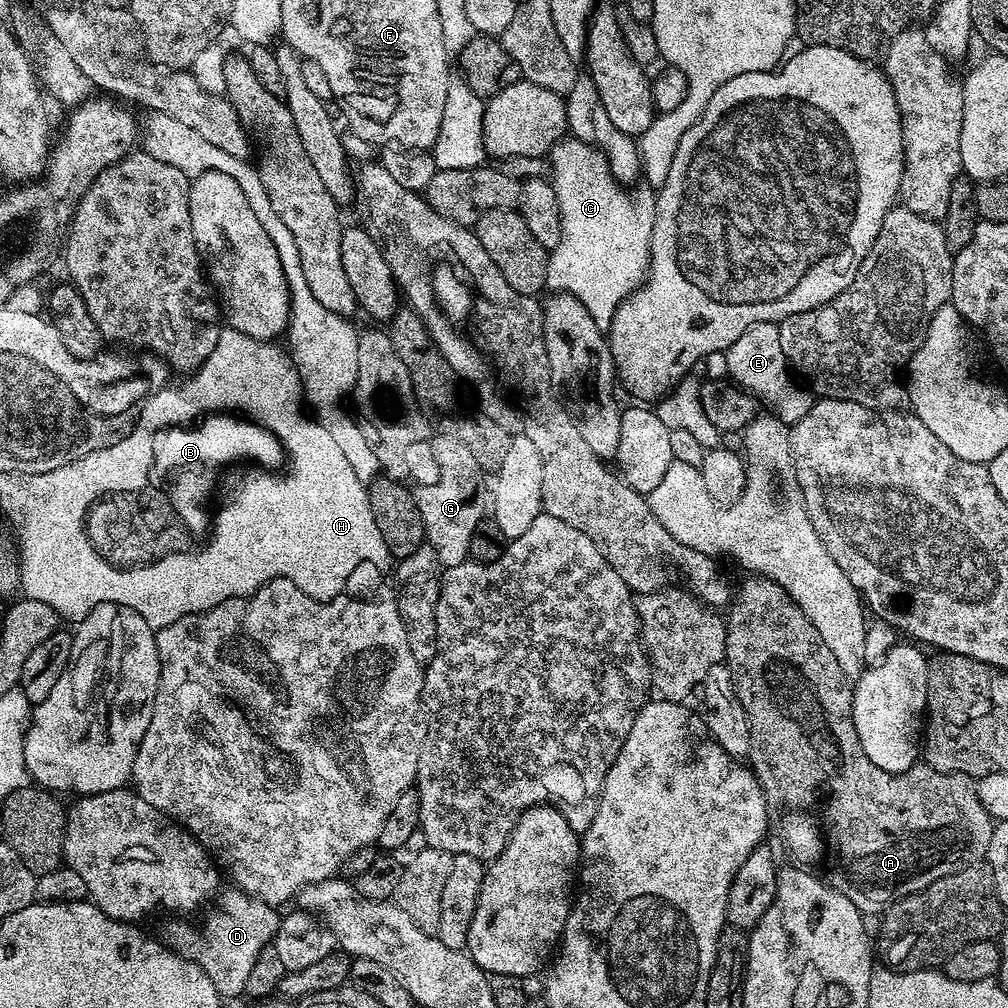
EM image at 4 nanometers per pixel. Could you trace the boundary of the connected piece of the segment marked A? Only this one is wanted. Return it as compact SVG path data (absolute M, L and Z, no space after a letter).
M755 574L747 577L735 589L734 595L726 609L726 646L724 647L723 663L729 668L732 679L732 690L737 696L738 702L745 711L746 722L749 723L749 750L746 755L747 763L750 765L756 781L762 786L764 797L768 803L768 819L774 832L780 835L784 848L793 865L805 870L812 870L816 860L824 856L824 860L832 860L828 864L827 882L831 888L836 888L861 914L868 912L883 913L884 909L898 898L905 897L904 892L910 892L921 885L928 884L936 876L943 876L953 868L963 865L964 861L979 856L980 852L988 851L990 846L990 834L994 823L991 814L982 806L982 802L976 793L976 780L971 776L964 776L960 772L939 772L928 767L927 763L918 762L910 770L905 772L887 772L882 766L874 766L870 758L866 758L866 750L862 750L862 742L858 742L858 730L854 730L854 718L852 717L852 690L853 685L849 677L842 674L842 666L830 654L826 642L822 642L822 634L806 618L806 614L793 602L790 594L778 582L774 582L769 576L757 576Z

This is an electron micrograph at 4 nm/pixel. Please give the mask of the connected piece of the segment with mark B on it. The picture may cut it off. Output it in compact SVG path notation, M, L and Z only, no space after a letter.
M213 413L194 425L166 428L152 436L151 477L164 489L189 533L202 536L210 528L208 498L217 487L222 467L244 460L240 462L249 462L263 468L276 468L285 458L281 442L273 432L234 414Z

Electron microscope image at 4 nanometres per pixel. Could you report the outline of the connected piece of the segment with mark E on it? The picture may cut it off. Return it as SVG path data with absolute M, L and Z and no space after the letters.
M755 323L754 326L744 331L741 338L736 339L728 349L725 349L726 372L732 376L731 380L745 391L755 396L761 403L768 403L767 408L773 415L777 415L781 421L791 426L800 421L806 413L812 409L814 403L813 393L802 384L796 384L797 379L793 376L788 360L782 353L780 328L777 323Z

